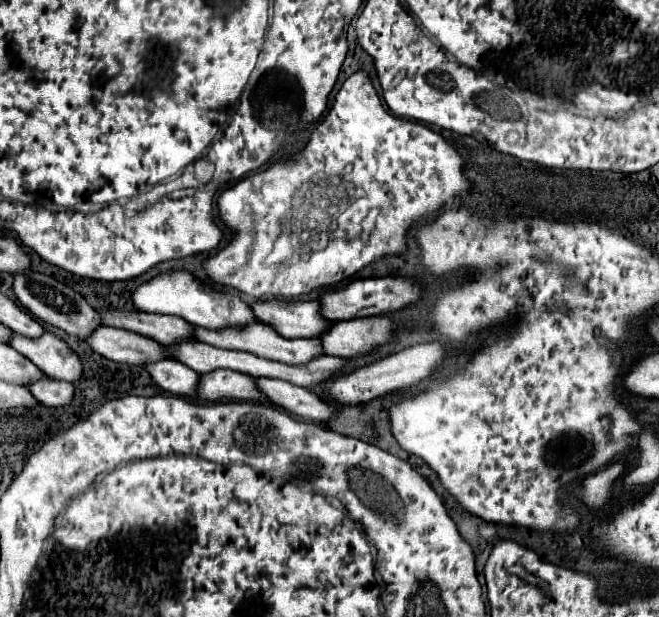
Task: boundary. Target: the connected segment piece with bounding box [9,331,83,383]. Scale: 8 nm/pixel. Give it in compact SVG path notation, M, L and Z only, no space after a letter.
M13 331L9 345L49 377L71 383L81 377L81 361L77 361L77 355L67 347L67 343L57 339L53 333L43 333L41 337L31 339Z

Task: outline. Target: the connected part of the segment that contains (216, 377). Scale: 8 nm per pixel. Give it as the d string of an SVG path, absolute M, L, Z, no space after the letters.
M217 369L211 373L199 375L197 383L197 399L201 401L219 401L219 399L235 399L235 401L267 401L255 387L255 379L237 371Z

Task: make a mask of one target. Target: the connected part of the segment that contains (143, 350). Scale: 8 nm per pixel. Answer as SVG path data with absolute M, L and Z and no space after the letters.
M97 327L91 331L85 343L101 357L107 357L115 363L143 365L167 357L163 347L153 339L117 327Z

